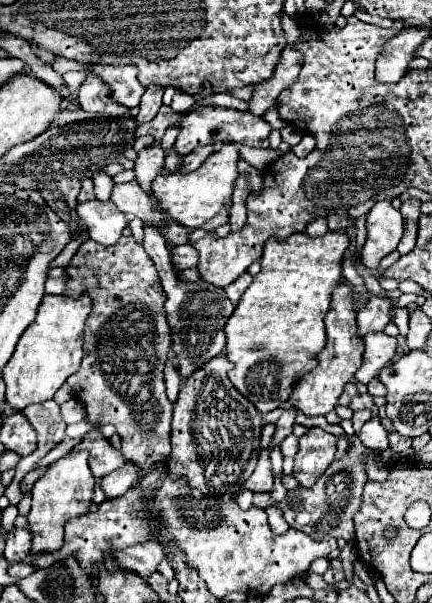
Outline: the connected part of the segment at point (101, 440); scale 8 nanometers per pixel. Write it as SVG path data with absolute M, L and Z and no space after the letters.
M91 424L93 430L85 434L85 438L73 446L69 450L69 454L75 452L89 452L89 466L93 476L105 476L117 468L121 468L125 464L125 458L121 458L121 452L113 448L113 444L101 434L101 426L99 424Z

